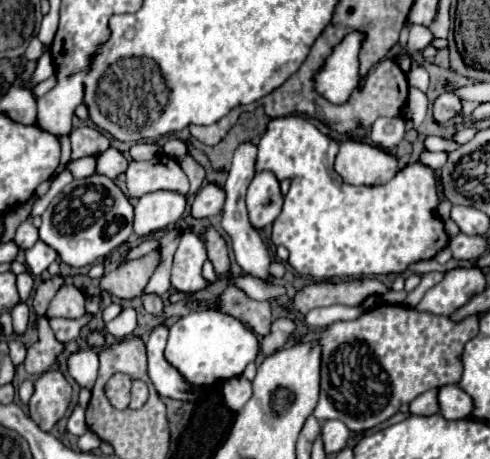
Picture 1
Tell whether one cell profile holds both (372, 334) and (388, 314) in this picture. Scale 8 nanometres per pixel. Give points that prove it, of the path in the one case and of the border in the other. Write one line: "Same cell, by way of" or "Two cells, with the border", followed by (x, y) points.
Same cell, by way of (379, 315)

